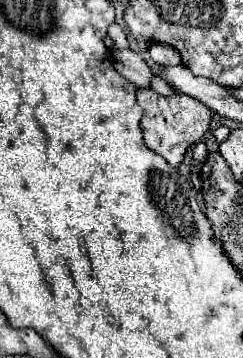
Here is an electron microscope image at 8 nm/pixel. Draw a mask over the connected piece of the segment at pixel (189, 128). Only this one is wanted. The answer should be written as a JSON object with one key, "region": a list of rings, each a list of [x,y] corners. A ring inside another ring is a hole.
{"region":[[[138,90],[138,104],[144,108],[144,116],[140,122],[140,128],[144,132],[144,142],[150,150],[160,154],[170,166],[178,166],[184,158],[184,152],[196,144],[204,132],[210,128],[212,122],[212,110],[208,110],[202,102],[196,98],[190,98],[186,94],[174,94],[172,98],[164,98],[156,94],[154,90]]]}

